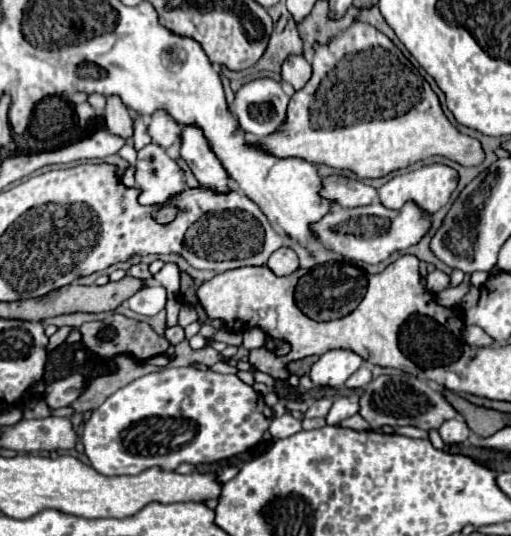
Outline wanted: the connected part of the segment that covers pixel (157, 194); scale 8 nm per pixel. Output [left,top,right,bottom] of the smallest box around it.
[135,143,185,205]

